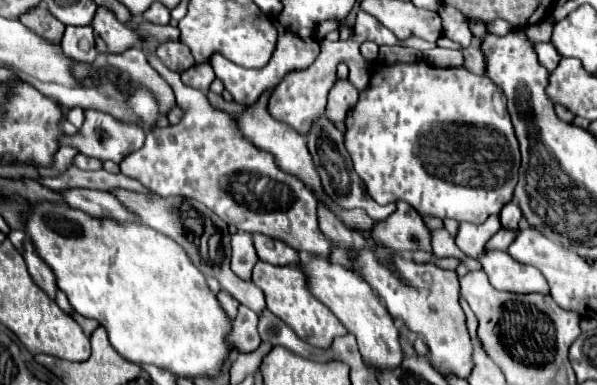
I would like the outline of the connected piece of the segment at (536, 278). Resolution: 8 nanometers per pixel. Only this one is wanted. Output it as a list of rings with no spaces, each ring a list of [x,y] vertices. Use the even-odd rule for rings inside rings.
[[[488,251],[480,259],[492,287],[512,293],[548,293],[544,275],[532,267],[512,259],[506,251]]]

